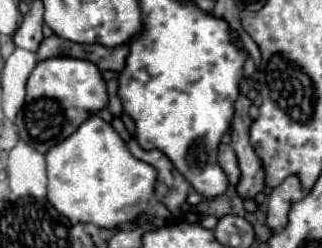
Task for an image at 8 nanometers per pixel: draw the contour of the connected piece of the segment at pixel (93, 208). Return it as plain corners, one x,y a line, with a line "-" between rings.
90,114
64,142
46,152
48,202
72,224
90,222
100,228
120,228
136,220
154,194
156,168
134,158
112,124

